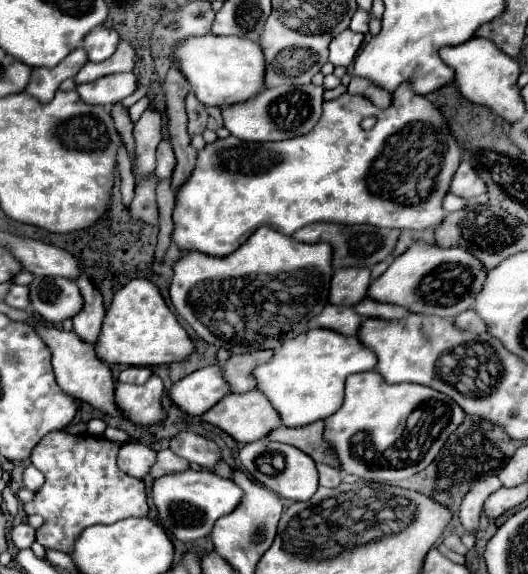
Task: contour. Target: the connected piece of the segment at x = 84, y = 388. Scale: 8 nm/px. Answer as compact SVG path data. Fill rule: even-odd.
M40 324L38 334L42 336L42 340L48 344L48 348L52 348L52 366L54 366L54 374L56 374L56 382L60 384L60 388L70 394L76 400L82 400L86 404L90 404L94 410L100 410L102 414L108 416L122 416L120 408L114 402L114 390L116 390L116 382L112 378L110 368L96 356L94 348L90 348L90 344L78 340L78 336L74 336L74 332L64 332L58 328L48 328L44 324Z

